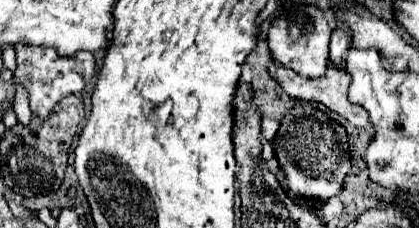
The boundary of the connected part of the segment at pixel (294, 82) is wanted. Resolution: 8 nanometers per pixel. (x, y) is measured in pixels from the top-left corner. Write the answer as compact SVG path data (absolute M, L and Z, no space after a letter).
M329 63L329 69L327 69L327 75L321 77L321 79L307 79L307 77L301 77L299 73L283 67L283 65L269 65L269 71L271 75L281 83L283 91L291 97L299 97L299 99L305 99L305 101L319 101L323 103L325 107L329 107L331 111L339 113L341 117L345 117L349 123L357 125L357 127L365 127L369 129L371 127L371 121L367 119L367 113L363 111L363 107L355 107L355 103L349 101L347 93L349 93L349 85L351 85L351 79L349 79L349 73L347 71L339 71L335 65Z

